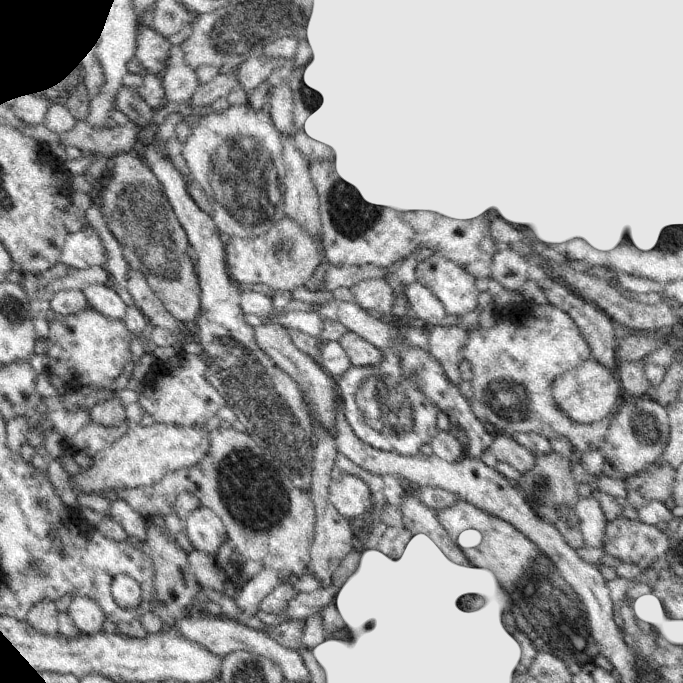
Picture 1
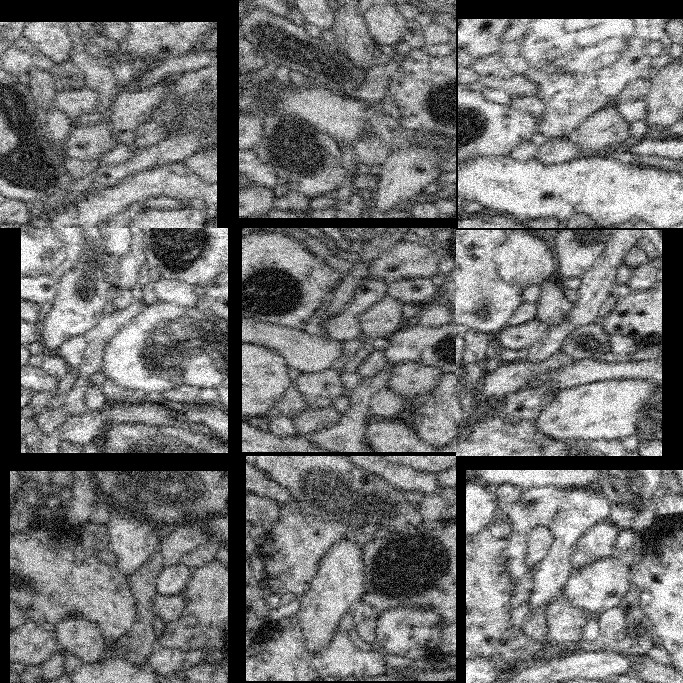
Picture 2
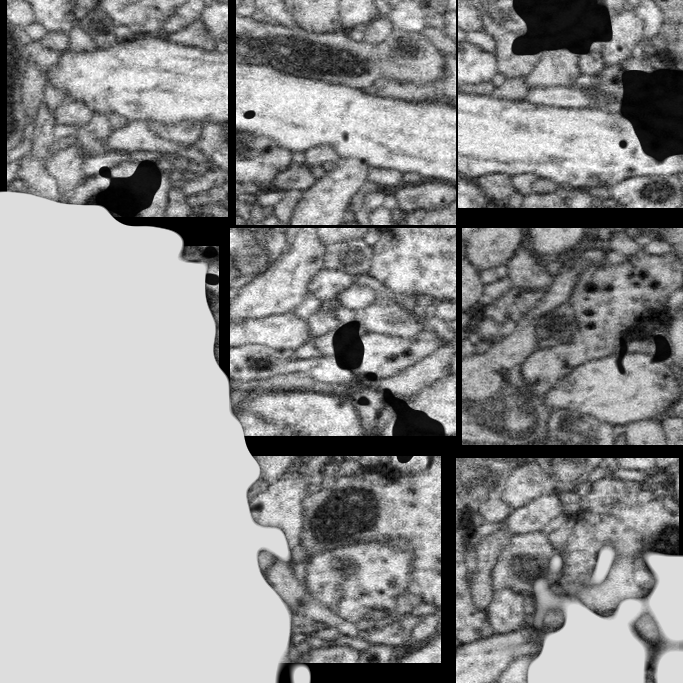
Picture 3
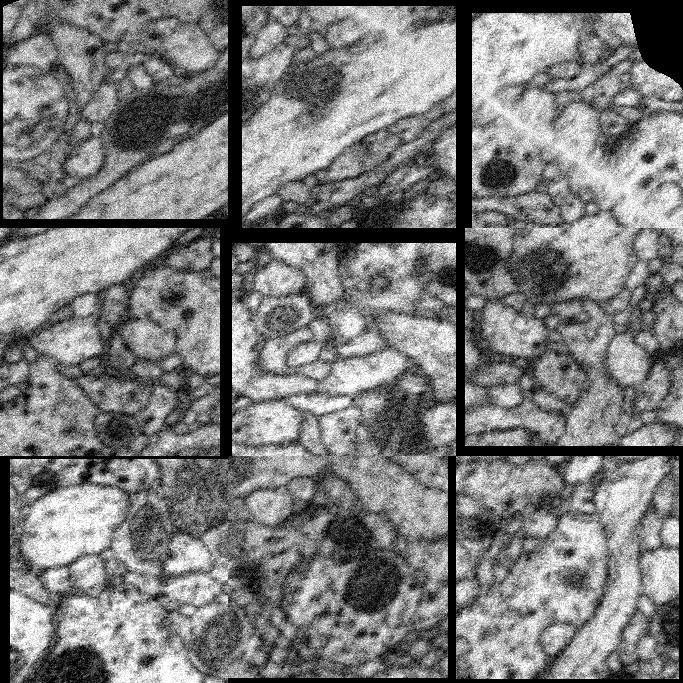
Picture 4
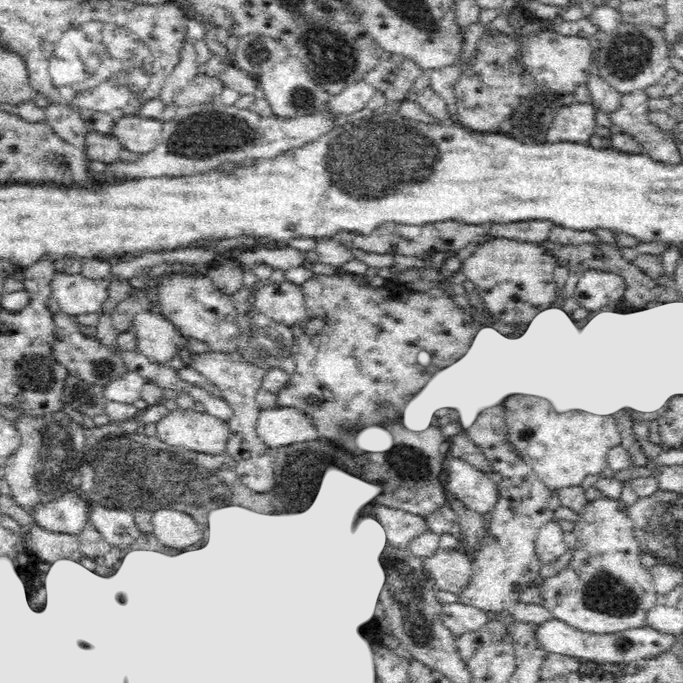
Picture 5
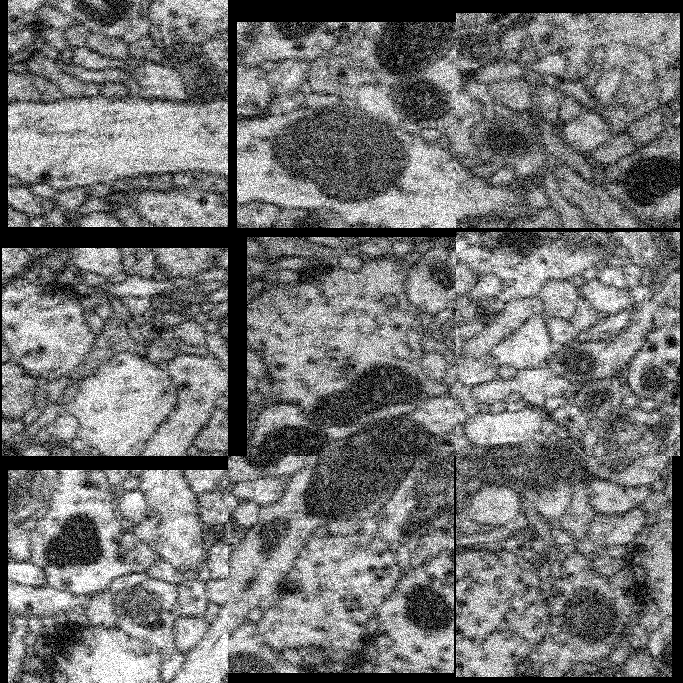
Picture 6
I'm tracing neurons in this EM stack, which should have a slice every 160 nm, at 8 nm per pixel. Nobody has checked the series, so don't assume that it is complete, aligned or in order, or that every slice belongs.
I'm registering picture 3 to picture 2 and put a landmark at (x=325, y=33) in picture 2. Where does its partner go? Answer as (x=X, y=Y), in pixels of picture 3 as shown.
(x=282, y=19)

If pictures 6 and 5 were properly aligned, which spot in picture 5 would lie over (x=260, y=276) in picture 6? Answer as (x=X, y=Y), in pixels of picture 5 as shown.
(x=459, y=306)

